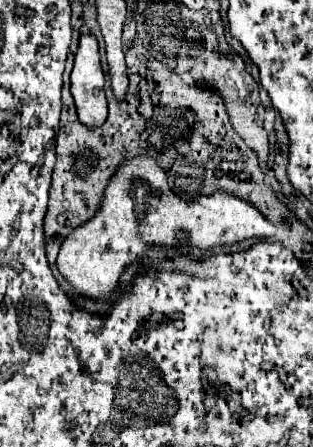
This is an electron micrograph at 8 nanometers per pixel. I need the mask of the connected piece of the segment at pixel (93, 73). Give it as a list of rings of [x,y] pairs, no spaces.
[[[91,34],[81,36],[71,72],[71,94],[83,126],[99,128],[107,120],[105,78],[99,62],[99,46]]]

